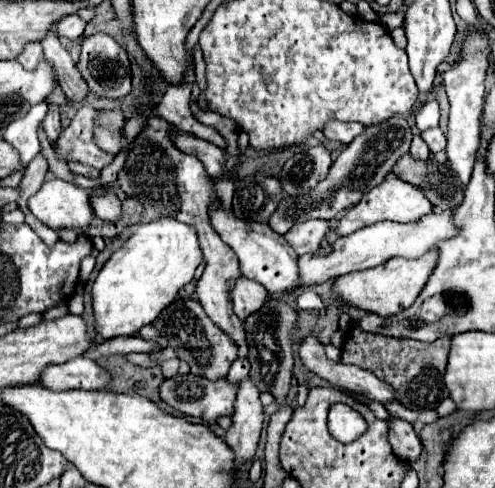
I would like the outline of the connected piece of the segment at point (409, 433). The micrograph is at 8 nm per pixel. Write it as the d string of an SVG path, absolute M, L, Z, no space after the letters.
M392 417L388 423L390 423L390 447L394 449L394 455L406 463L416 461L422 453L422 443L412 425L398 417Z

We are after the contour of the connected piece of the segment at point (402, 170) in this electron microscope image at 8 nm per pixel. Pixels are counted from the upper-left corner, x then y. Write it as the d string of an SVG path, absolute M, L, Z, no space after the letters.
M430 151L428 159L416 159L410 153L402 155L402 159L396 161L392 167L392 173L422 189L426 197L430 197L430 203L434 205L434 211L444 211L444 209L456 209L462 205L464 189L458 189L458 181L454 181L454 173L450 173L450 165L438 165L434 153Z

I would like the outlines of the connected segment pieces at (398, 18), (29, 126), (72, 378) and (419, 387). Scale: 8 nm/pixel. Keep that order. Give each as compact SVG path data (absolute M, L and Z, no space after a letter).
M404 3L402 5L402 13L396 13L396 15L392 15L392 13L388 13L388 15L380 15L380 23L384 25L384 27L388 27L388 31L392 31L392 29L396 29L396 27L400 27L402 25L402 21L404 21L404 15L408 5Z
M46 103L34 105L30 113L14 123L10 123L2 137L20 153L22 165L28 165L41 151L40 141L38 138L38 125L42 123L46 115Z
M76 357L62 365L48 365L46 373L42 373L42 377L38 379L42 387L54 391L70 391L70 389L94 391L106 387L108 381L110 381L108 371L104 371L100 365L96 365L86 357Z
M358 325L352 327L348 339L342 345L342 363L358 365L372 371L378 379L392 385L398 393L398 403L412 411L436 409L444 401L444 371L450 351L450 337L442 337L434 343L422 343L414 339L394 339L384 335L364 333Z

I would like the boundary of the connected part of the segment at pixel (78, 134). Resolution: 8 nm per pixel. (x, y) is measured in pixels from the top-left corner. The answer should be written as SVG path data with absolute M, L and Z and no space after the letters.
M88 101L78 105L78 113L72 119L70 127L62 129L56 145L56 155L64 161L78 161L96 169L106 167L112 163L112 155L104 153L102 149L96 147L92 139L94 131L94 121L98 119L98 109L94 109Z

